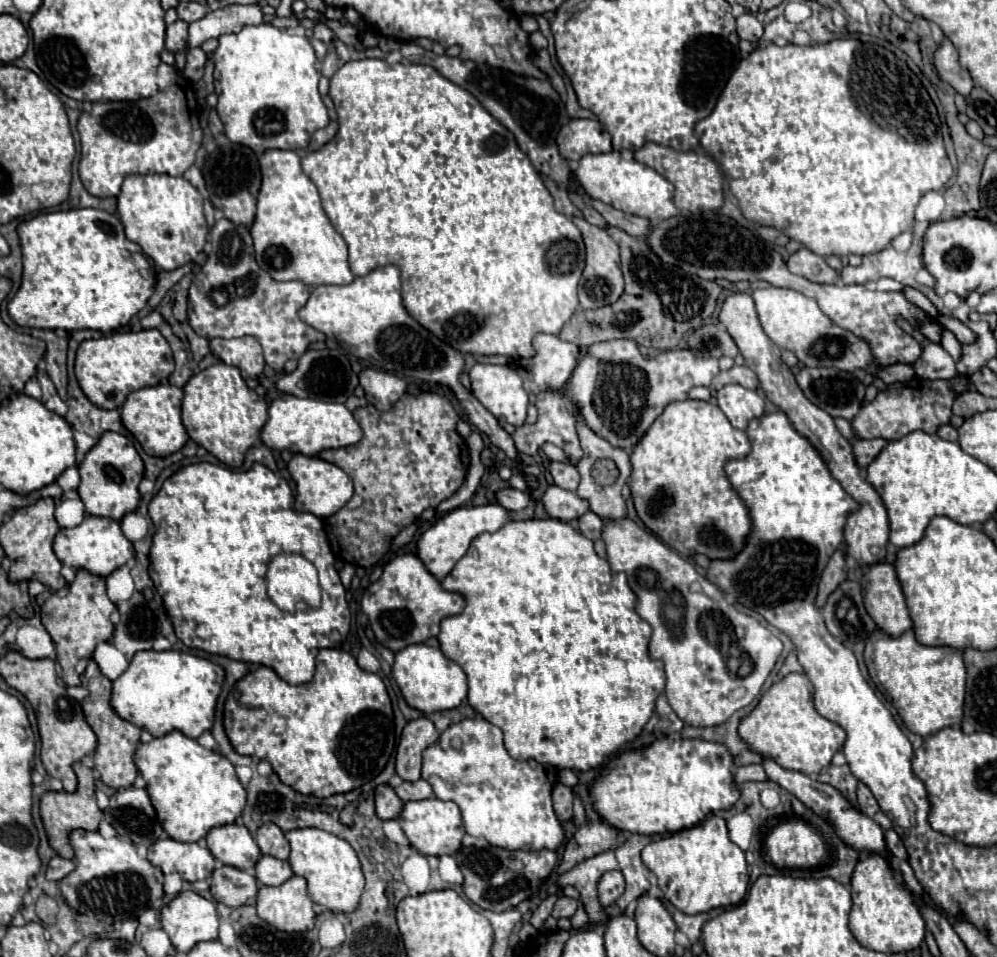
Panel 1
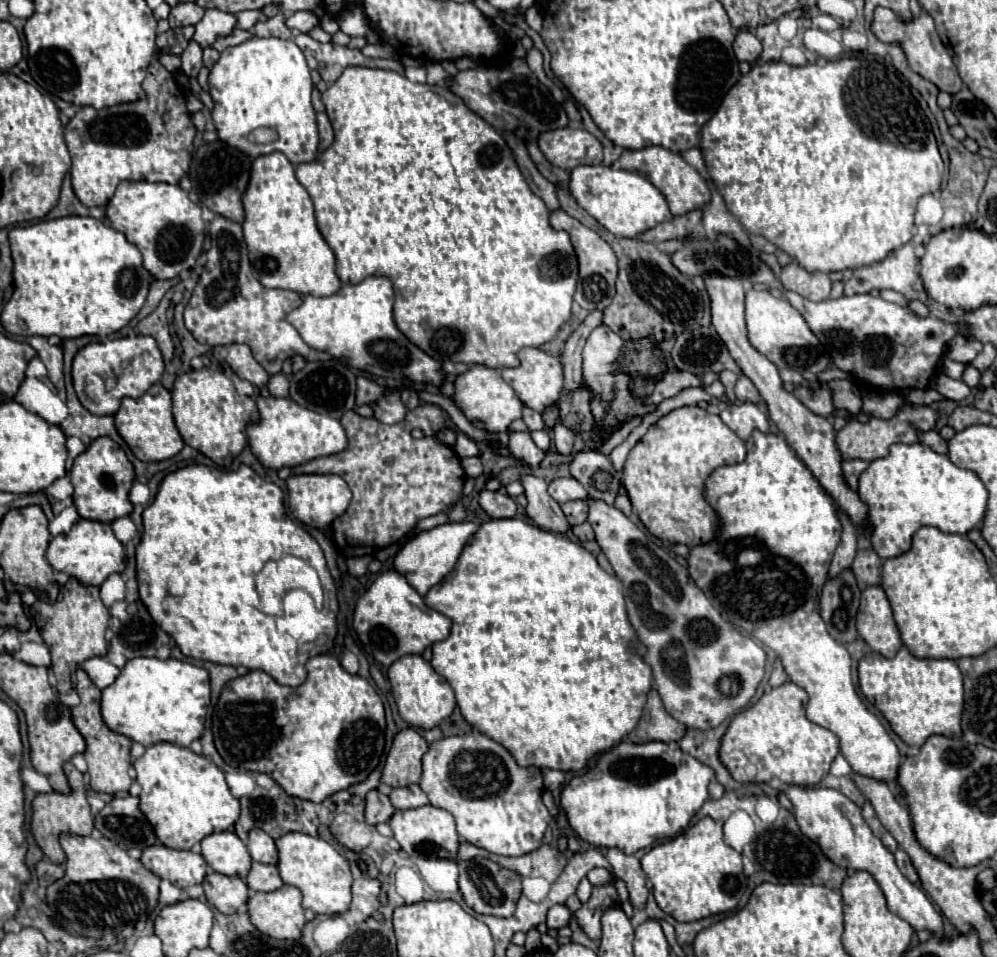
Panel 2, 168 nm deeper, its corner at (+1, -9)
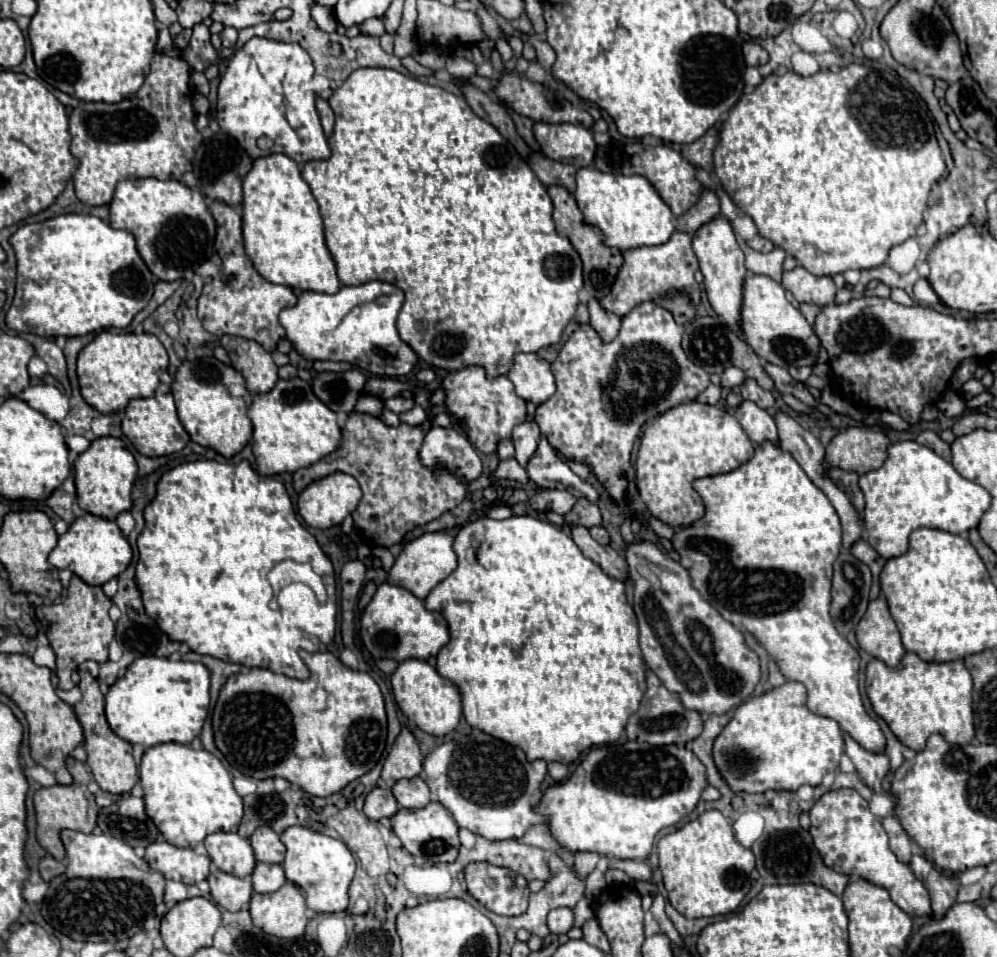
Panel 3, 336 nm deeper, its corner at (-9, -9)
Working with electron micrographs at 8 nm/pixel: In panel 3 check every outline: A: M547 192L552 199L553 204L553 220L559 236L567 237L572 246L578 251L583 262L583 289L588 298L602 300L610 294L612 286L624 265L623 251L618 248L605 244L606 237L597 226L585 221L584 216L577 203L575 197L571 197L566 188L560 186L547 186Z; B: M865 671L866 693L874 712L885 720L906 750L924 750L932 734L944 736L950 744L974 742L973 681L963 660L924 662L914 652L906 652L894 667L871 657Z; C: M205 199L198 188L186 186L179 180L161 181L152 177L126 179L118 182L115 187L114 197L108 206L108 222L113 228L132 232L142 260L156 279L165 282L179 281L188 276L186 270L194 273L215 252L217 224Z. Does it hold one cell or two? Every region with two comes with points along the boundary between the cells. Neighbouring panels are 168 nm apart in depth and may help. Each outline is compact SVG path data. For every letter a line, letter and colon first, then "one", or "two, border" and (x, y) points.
A: one
B: one
C: one

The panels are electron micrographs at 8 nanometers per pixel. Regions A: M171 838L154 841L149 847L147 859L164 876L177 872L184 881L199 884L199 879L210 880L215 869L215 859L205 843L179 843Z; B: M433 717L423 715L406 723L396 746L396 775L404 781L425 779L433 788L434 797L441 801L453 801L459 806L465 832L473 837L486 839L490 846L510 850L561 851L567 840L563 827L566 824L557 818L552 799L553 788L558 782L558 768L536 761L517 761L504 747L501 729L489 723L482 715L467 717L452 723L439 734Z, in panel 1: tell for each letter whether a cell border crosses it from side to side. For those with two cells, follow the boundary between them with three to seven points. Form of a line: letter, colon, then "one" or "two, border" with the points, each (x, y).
A: one
B: two, border (440, 734), (421, 755), (422, 777)

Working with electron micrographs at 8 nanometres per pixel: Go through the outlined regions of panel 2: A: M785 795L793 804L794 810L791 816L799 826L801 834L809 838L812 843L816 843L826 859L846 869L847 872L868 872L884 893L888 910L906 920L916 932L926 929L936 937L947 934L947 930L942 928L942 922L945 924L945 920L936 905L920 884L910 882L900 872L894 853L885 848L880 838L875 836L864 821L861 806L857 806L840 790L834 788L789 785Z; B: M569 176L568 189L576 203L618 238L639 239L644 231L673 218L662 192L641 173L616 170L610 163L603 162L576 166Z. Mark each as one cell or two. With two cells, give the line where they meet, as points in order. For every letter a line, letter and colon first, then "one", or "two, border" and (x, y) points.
A: one
B: one

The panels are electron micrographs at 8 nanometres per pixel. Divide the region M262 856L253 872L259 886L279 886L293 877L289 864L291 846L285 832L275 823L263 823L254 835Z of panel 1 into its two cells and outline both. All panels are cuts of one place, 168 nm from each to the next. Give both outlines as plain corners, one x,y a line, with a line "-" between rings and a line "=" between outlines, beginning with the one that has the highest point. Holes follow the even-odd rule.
263,823
254,835
262,855
275,857
280,861
289,860
291,846
285,838
285,832
275,823
=
262,855
253,872
259,886
279,886
293,877
288,860
280,861
269,855

